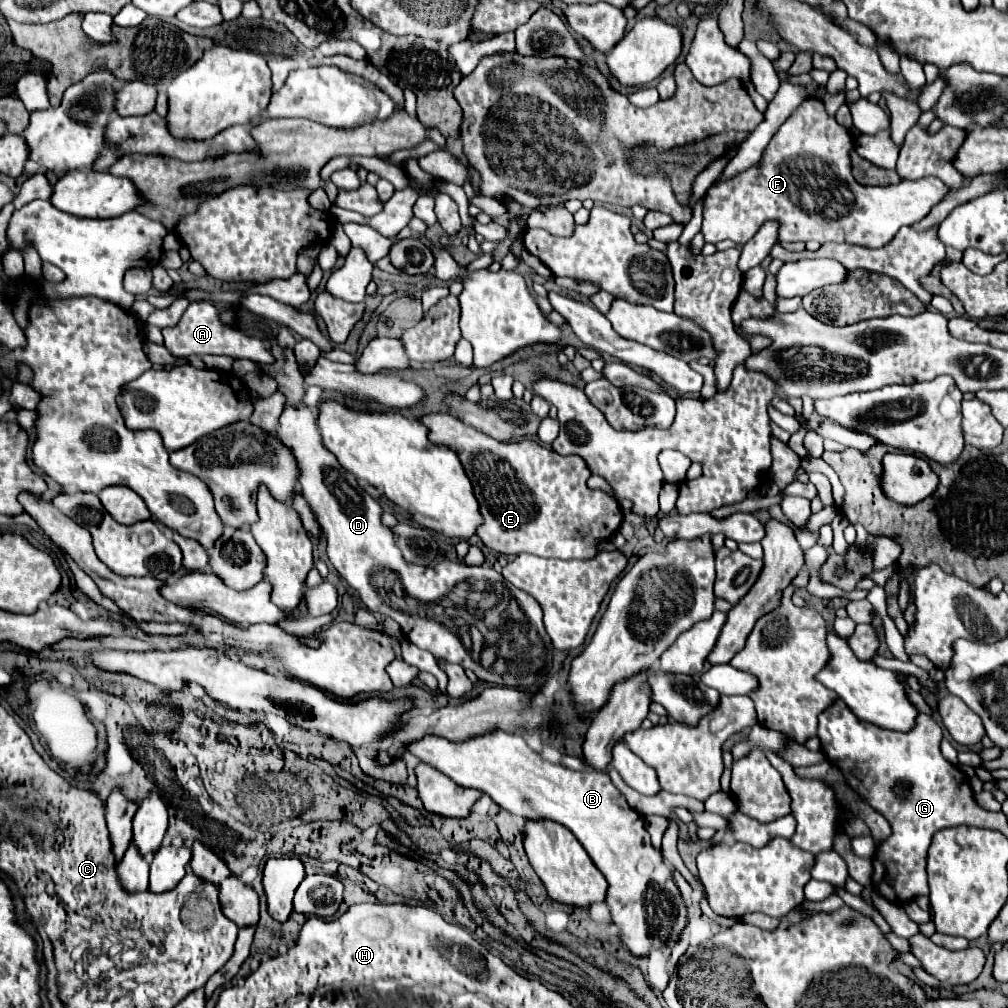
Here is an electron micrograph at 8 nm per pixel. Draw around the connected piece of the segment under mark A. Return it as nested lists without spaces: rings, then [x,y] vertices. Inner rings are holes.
[[[193,301],[187,311],[183,313],[181,321],[173,327],[163,329],[163,345],[175,357],[189,357],[189,355],[229,355],[235,359],[251,359],[261,363],[271,363],[271,353],[267,351],[267,343],[263,339],[247,337],[245,333],[221,323],[219,311],[209,301]]]

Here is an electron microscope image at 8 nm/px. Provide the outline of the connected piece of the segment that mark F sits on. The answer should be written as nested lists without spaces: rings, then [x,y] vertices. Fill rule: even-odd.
[[[807,97],[779,127],[759,165],[713,187],[703,207],[703,235],[707,243],[731,239],[747,243],[759,227],[775,219],[781,223],[779,241],[819,241],[883,247],[903,225],[921,221],[947,187],[935,177],[915,183],[901,181],[887,187],[865,187],[851,175],[851,133],[827,115],[821,99]]]

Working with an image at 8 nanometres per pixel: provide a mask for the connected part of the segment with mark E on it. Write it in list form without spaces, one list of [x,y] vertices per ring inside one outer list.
[[[449,413],[423,415],[419,421],[429,429],[431,443],[443,443],[459,455],[483,517],[477,535],[491,551],[587,559],[595,557],[593,545],[597,541],[611,539],[621,527],[619,503],[607,493],[587,487],[591,471],[579,455],[559,455],[535,439],[503,443]]]

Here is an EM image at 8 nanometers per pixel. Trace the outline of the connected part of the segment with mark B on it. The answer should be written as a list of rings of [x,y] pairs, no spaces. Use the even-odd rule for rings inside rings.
[[[501,729],[457,743],[445,737],[425,735],[419,741],[409,743],[407,751],[445,773],[457,785],[487,793],[499,807],[513,815],[525,819],[551,819],[571,829],[609,883],[607,903],[611,907],[611,921],[619,927],[621,939],[633,955],[647,955],[649,949],[657,945],[657,935],[661,935],[661,939],[665,937],[665,933],[657,933],[649,927],[647,903],[675,901],[675,907],[685,903],[673,881],[671,869],[651,845],[645,817],[627,805],[625,795],[611,783],[607,773],[579,773],[549,763],[535,753],[523,737]]]

